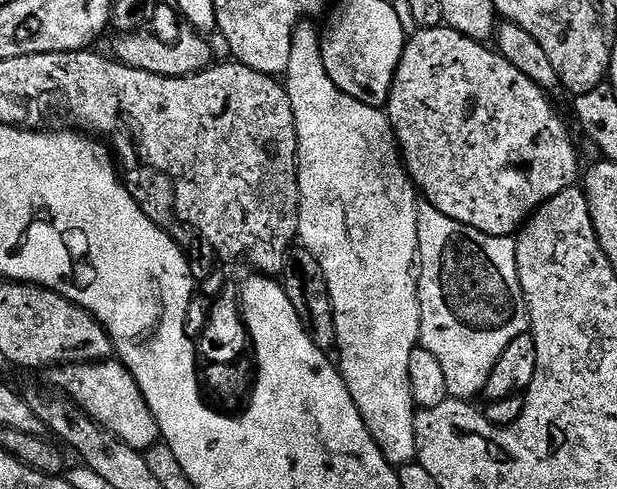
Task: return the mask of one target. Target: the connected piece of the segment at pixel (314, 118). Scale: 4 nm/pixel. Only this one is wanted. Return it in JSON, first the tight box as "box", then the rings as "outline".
{"box":[284,19,420,467],"outline":[[[303,19],[298,22],[298,26],[294,28],[292,35],[292,55],[288,55],[288,67],[284,74],[284,84],[286,86],[286,94],[288,99],[292,99],[292,111],[296,115],[296,135],[298,136],[298,236],[301,248],[307,249],[316,259],[316,263],[320,263],[320,271],[324,271],[324,279],[328,279],[328,295],[332,299],[332,311],[334,312],[334,322],[336,323],[336,346],[337,360],[340,362],[340,372],[344,383],[348,387],[348,391],[352,395],[352,399],[356,403],[356,407],[360,411],[360,415],[364,419],[364,423],[368,427],[368,431],[372,435],[372,439],[376,439],[376,447],[380,447],[380,451],[384,455],[384,459],[388,459],[391,465],[401,467],[411,464],[417,458],[416,451],[416,431],[414,430],[414,414],[416,406],[414,404],[414,396],[412,395],[412,383],[408,377],[408,359],[410,352],[419,348],[420,345],[420,303],[418,302],[418,278],[416,276],[416,262],[418,261],[418,206],[420,204],[420,194],[414,188],[414,180],[410,177],[410,172],[405,167],[401,152],[398,148],[398,141],[394,137],[394,128],[390,125],[390,118],[379,106],[369,105],[368,103],[360,103],[360,99],[352,99],[352,95],[348,95],[344,91],[340,91],[340,87],[336,87],[336,83],[332,83],[332,79],[328,75],[328,71],[324,67],[324,55],[322,54],[322,39],[320,29],[313,25],[313,20]]]}

